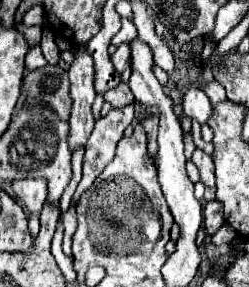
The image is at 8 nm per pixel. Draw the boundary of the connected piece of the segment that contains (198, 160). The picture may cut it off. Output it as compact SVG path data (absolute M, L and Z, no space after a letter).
M196 148L194 150L194 156L192 156L192 162L200 170L200 180L206 184L204 200L214 200L216 180L214 180L214 162L212 162L212 158L208 154L204 154L200 148Z

